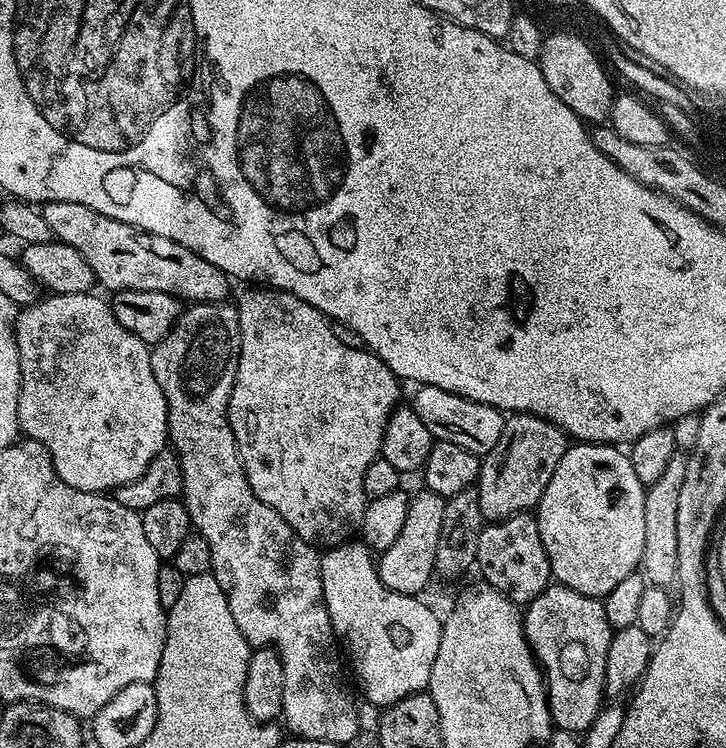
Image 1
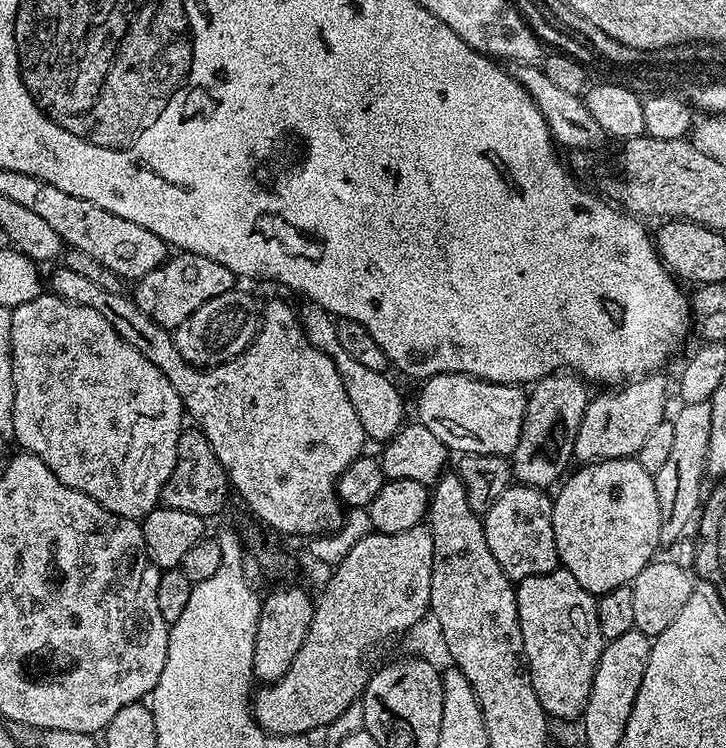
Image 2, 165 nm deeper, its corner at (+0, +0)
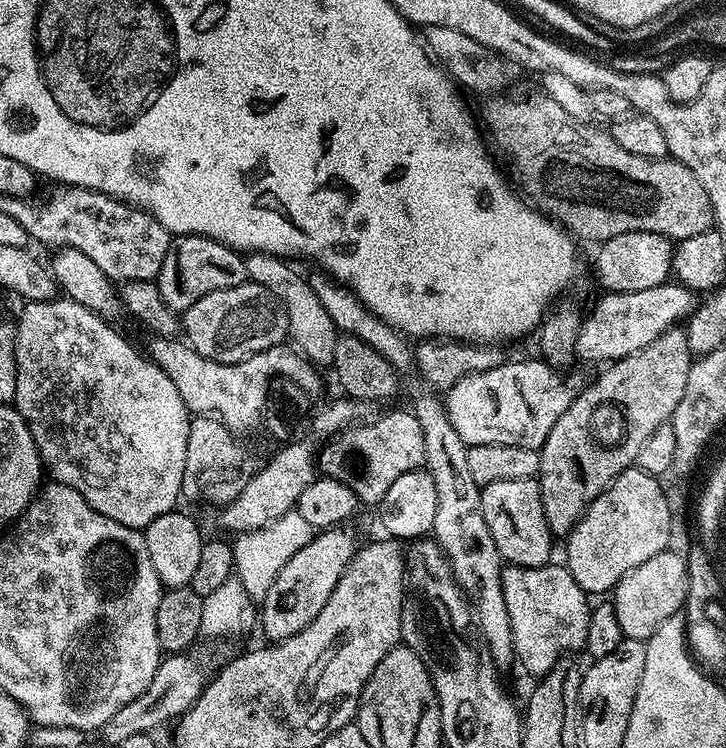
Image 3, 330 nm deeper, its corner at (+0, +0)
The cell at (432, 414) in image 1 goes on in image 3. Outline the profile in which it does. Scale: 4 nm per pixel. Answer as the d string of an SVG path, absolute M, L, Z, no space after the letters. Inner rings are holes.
M535 358L536 360L512 360L509 359L503 364L494 366L490 370L482 370L470 374L466 378L462 378L458 382L454 382L454 386L447 389L446 395L443 397L444 408L448 412L450 418L450 426L454 426L454 430L458 430L458 438L462 438L465 444L471 446L473 444L505 444L506 446L526 446L527 448L540 449L546 442L546 438L550 434L550 430L554 430L554 422L558 422L558 418L562 418L562 414L566 414L566 410L571 406L572 400L578 391L577 385L567 384L563 380L561 373L553 368L547 360L543 358Z

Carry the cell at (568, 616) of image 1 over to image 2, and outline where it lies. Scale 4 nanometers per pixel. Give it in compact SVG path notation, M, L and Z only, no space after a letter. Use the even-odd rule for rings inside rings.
M561 566L550 574L534 574L534 578L521 580L515 585L515 589L524 656L528 660L528 673L532 679L534 694L538 694L542 710L553 721L583 717L594 682L594 670L598 670L598 658L602 658L606 641L618 638L634 628L634 594L631 587L615 588L597 599L592 593L582 590L574 574Z

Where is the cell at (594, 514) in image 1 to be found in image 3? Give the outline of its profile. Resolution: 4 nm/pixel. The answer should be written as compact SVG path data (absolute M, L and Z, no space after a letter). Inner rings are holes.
M630 467L603 492L601 496L595 496L591 504L584 511L584 516L577 522L572 531L566 537L568 543L568 572L578 582L583 592L595 594L595 592L611 593L616 584L634 566L642 566L654 554L665 551L667 538L670 537L670 506L667 496L657 477L647 476L641 468Z

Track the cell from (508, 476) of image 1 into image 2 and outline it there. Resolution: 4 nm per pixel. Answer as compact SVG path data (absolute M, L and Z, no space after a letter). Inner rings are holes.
M567 370L543 376L531 385L527 393L528 401L520 441L510 457L513 477L519 483L548 490L569 471L568 463L573 463L574 460L572 451L578 426L582 422L582 414L586 414L590 399L588 388L585 381Z

